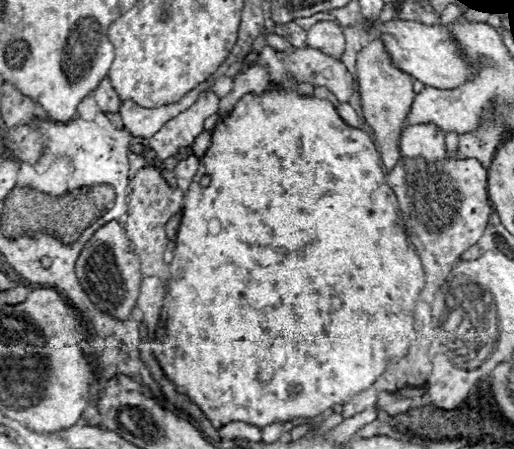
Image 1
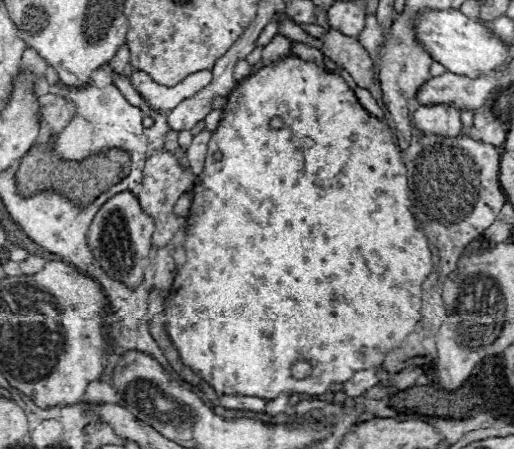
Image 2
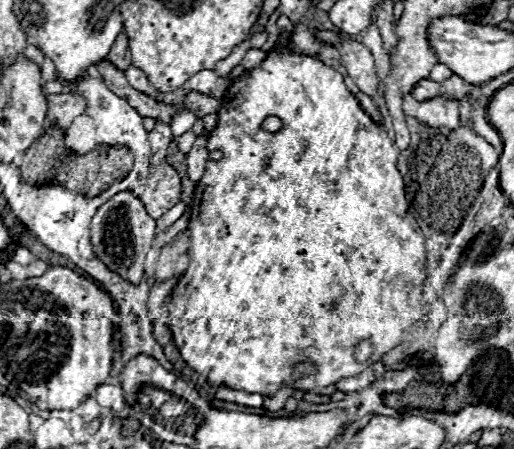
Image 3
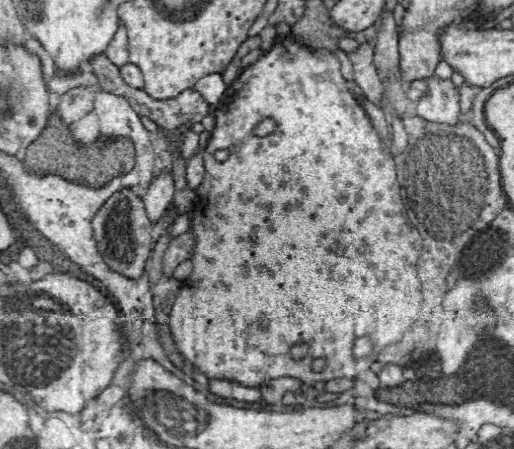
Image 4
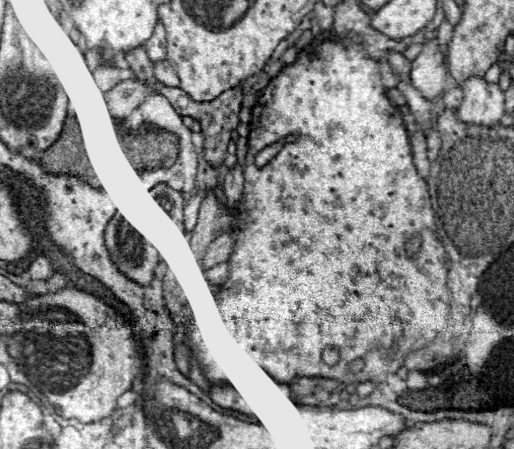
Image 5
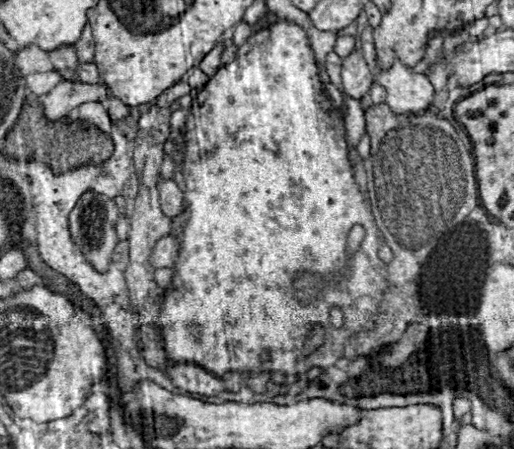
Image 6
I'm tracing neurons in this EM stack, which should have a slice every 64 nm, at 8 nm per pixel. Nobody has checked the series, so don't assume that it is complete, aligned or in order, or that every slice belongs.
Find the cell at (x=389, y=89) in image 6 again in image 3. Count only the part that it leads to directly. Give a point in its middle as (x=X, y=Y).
(x=439, y=113)

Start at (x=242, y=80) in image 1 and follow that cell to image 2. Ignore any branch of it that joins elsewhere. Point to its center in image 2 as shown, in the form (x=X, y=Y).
(x=280, y=47)

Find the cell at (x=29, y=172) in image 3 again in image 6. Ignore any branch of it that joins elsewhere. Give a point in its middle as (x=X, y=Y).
(x=64, y=147)

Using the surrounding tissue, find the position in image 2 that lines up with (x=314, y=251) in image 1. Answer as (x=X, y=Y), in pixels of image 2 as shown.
(x=325, y=230)

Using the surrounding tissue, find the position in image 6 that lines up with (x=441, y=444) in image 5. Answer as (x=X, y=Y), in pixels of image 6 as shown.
(x=389, y=435)

